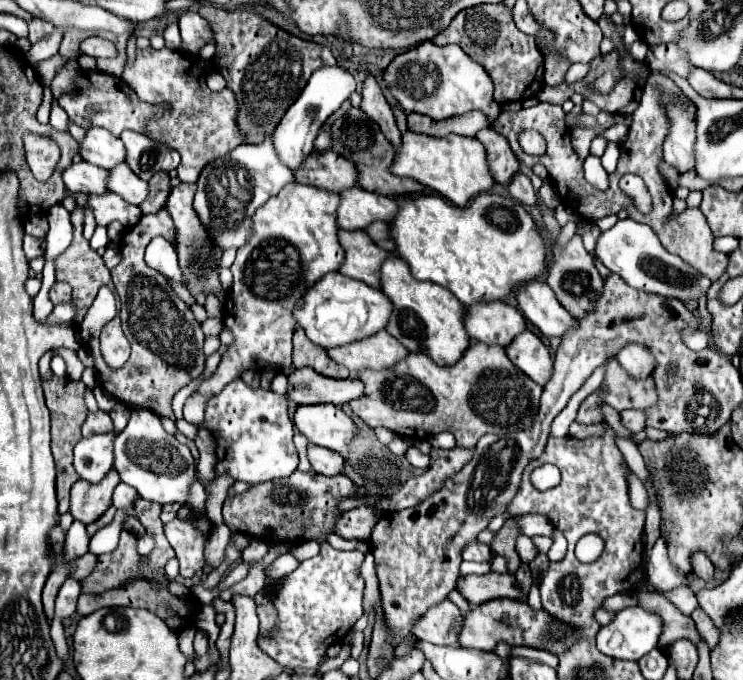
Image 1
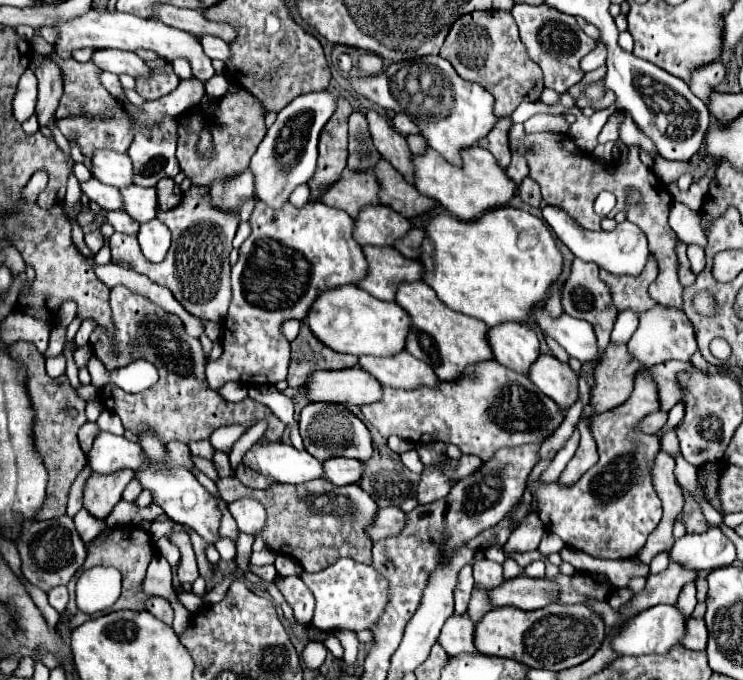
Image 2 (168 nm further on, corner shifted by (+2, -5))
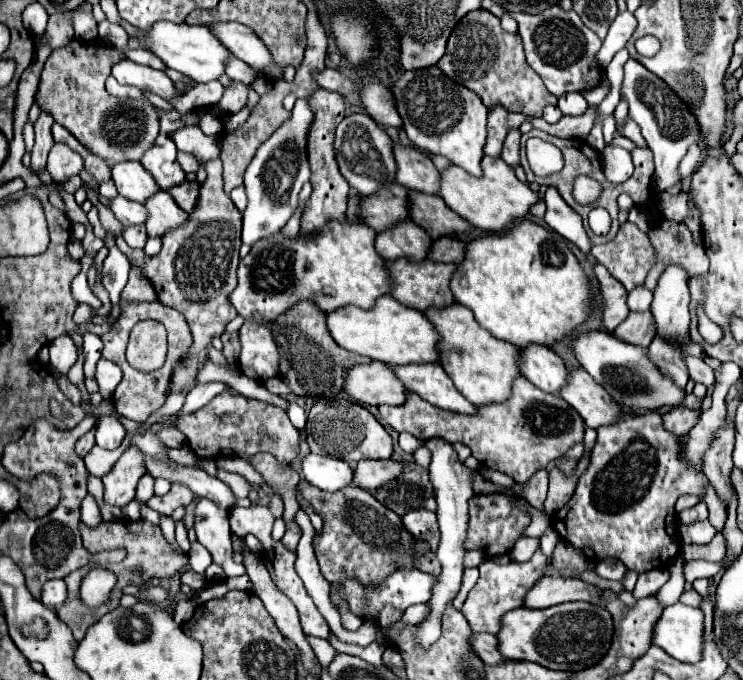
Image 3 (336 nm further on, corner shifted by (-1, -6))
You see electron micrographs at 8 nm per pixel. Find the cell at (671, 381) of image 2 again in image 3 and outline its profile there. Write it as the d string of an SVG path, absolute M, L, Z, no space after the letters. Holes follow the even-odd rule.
M687 358L687 372L689 372L689 380L693 380L695 384L705 384L707 388L713 386L715 376L713 370L703 362L703 358Z

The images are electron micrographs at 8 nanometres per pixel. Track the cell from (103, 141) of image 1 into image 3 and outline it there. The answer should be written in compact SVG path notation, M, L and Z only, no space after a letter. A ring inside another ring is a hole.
M119 162L111 168L111 178L117 186L117 192L127 200L145 202L153 192L157 192L155 180L145 172L139 162Z

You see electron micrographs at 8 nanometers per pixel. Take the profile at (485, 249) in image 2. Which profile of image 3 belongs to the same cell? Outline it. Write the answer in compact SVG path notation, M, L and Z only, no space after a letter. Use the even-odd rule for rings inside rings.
M519 220L501 234L469 240L465 244L463 260L455 266L457 268L449 282L455 300L467 306L475 314L475 320L485 330L519 348L525 344L551 346L555 340L563 338L575 326L579 326L589 314L589 300L591 300L589 280L583 268L579 266L577 258L569 250L567 240L555 234L555 242L553 242L553 232L531 220Z

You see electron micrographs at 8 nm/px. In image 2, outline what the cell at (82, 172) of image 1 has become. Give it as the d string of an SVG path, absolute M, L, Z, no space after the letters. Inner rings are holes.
M90 179L90 181L82 183L80 187L82 187L82 193L88 195L90 201L98 203L102 209L106 209L106 211L122 209L122 197L120 197L120 191L116 187L98 183L98 179Z

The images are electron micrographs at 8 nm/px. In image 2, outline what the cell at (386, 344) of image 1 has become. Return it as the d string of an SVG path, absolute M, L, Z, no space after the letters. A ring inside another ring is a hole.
M402 351L394 357L360 357L360 367L372 373L382 385L394 389L434 389L440 383L432 367L408 351Z

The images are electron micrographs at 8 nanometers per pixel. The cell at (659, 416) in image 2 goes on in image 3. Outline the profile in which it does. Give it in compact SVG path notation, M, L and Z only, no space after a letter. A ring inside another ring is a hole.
M671 408L669 412L663 414L663 428L675 436L681 436L685 432L689 432L699 420L699 412L697 410L689 410L689 408Z

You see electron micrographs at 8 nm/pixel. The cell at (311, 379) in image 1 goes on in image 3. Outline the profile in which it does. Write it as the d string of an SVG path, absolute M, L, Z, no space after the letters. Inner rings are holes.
M383 362L351 366L343 378L343 392L363 406L397 406L407 398L407 390Z

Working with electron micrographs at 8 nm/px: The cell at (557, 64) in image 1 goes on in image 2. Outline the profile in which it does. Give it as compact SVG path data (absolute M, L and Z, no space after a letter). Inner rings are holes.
M516 3L512 9L512 17L516 19L520 39L526 45L528 57L540 65L544 73L544 85L548 89L564 93L584 77L584 73L580 71L580 59L596 47L596 41L584 35L584 31L578 27L572 15L566 15L548 5Z

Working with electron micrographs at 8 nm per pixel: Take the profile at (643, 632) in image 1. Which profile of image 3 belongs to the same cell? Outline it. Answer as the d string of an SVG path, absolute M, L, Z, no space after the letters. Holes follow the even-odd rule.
M681 602L667 606L653 626L651 642L679 662L701 660L703 612Z

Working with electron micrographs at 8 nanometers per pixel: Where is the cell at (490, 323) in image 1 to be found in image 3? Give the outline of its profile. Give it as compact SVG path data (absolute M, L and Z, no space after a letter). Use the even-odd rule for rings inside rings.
M527 344L519 348L519 362L521 374L543 392L557 394L557 390L565 382L567 368L563 360L547 346Z

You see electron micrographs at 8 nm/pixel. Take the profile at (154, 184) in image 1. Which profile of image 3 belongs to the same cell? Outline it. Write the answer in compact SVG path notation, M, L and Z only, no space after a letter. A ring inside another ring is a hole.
M185 180L185 182L169 188L167 192L173 196L175 204L189 214L195 208L195 202L197 202L197 196L199 196L199 184Z

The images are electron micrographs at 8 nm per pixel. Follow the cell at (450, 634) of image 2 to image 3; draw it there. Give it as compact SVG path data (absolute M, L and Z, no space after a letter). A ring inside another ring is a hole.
M471 634L469 644L483 664L503 662L503 656L497 652L497 638L493 634Z

